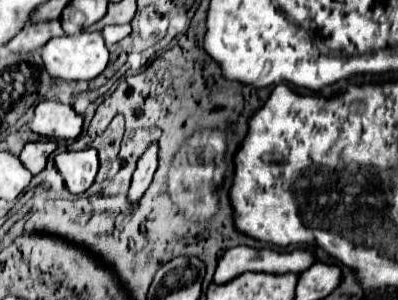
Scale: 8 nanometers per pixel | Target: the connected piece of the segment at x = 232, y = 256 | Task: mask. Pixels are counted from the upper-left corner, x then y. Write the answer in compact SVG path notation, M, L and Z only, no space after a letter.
M237 246L227 250L213 274L215 284L225 284L243 272L267 272L267 274L301 274L313 264L313 254L307 250L293 250L293 252L275 252L275 250L255 250L247 246Z

